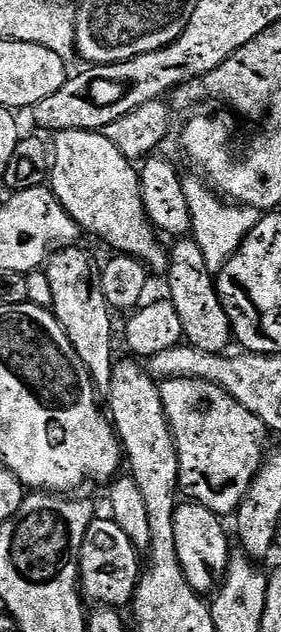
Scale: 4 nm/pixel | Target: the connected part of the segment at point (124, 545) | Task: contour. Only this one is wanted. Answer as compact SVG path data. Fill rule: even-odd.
M98 517L89 525L85 543L81 549L80 589L84 597L93 604L120 607L120 602L132 603L143 566L137 563L139 551L127 540L127 532L119 528L108 517Z

